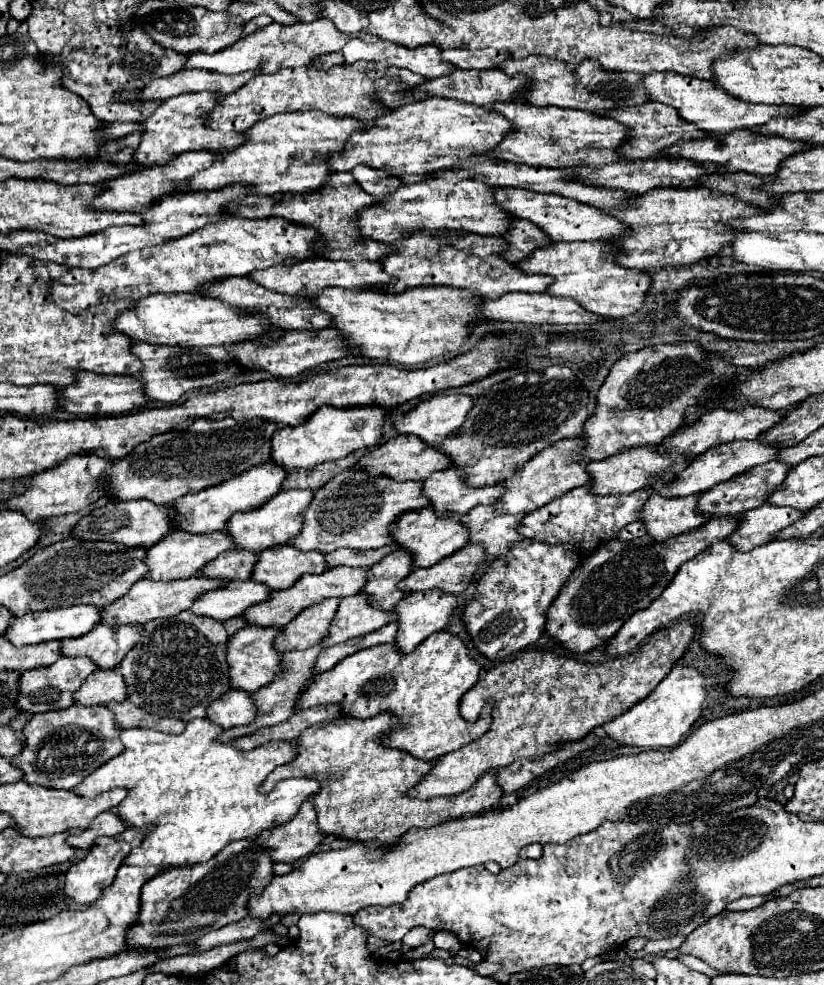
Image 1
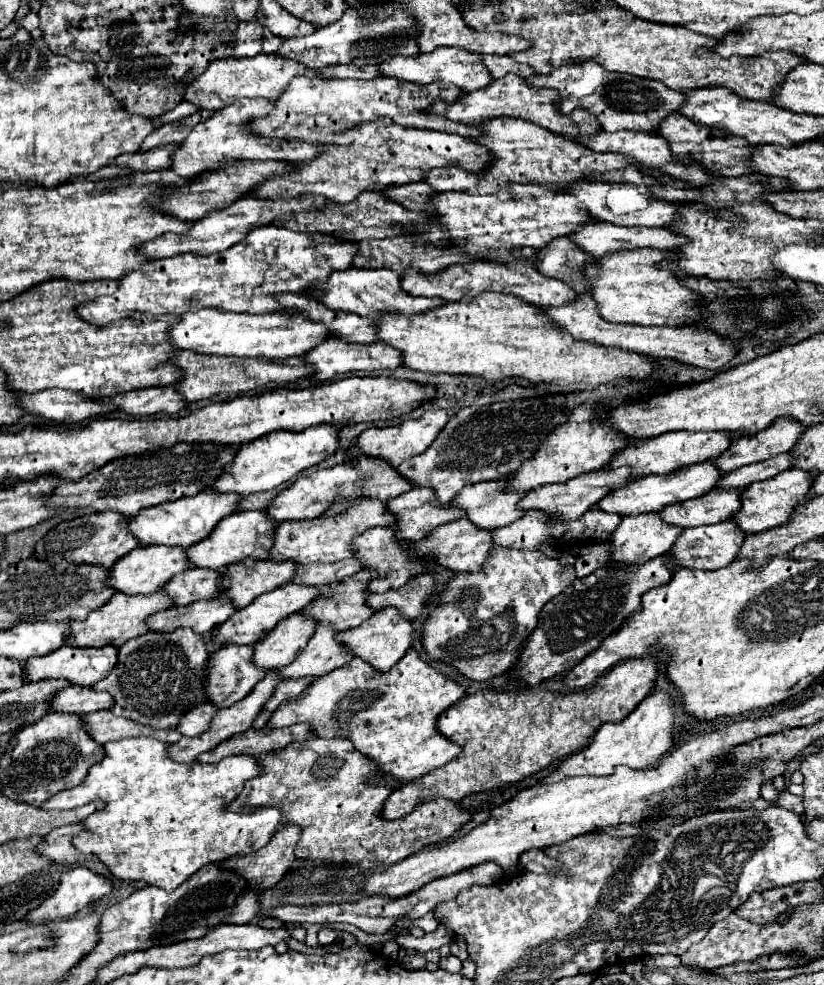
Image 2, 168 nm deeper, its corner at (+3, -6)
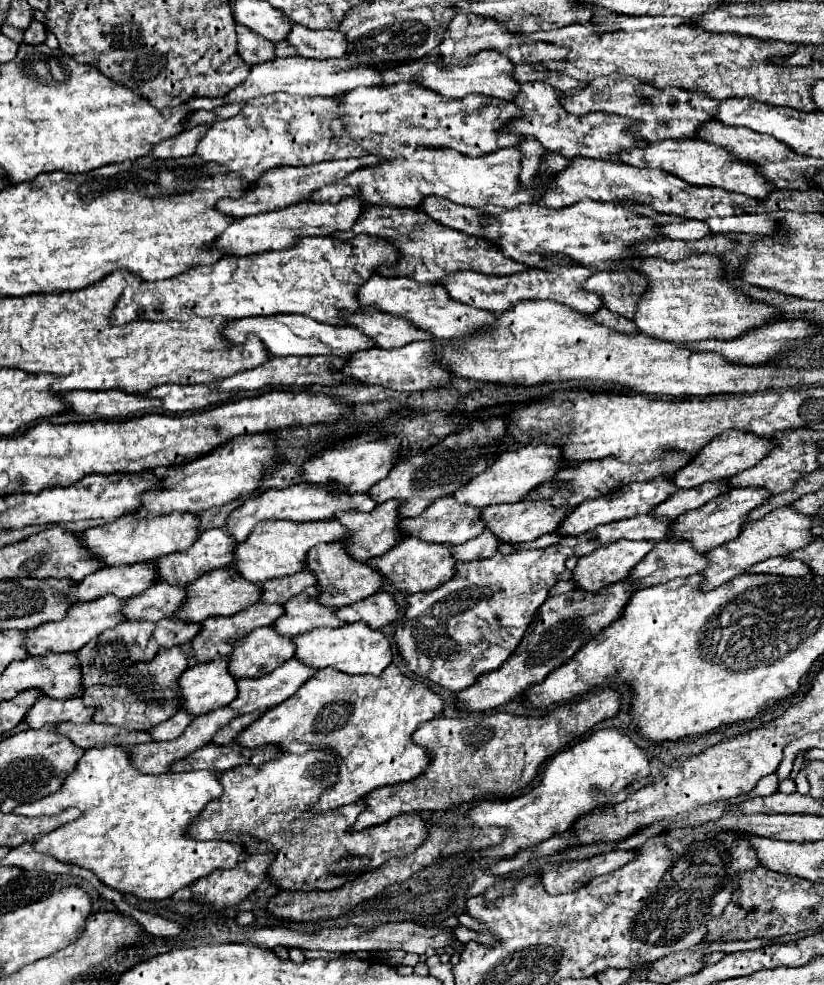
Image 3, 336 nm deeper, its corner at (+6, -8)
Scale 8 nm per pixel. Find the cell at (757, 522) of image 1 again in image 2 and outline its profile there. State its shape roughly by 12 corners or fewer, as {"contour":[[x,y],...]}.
{"contour":[[734,521],[684,529],[668,555],[676,567],[730,565],[744,533]]}

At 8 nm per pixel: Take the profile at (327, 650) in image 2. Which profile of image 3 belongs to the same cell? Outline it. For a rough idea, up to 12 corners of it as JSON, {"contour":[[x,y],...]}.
{"contour":[[291,659],[265,677],[237,679],[239,713],[271,709],[317,669]]}

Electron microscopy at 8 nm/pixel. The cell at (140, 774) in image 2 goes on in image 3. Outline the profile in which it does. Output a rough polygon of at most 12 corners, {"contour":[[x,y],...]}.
{"contour":[[127,745],[87,749],[17,815],[83,815],[35,849],[165,899],[245,847],[189,825],[217,771],[145,775]]}

